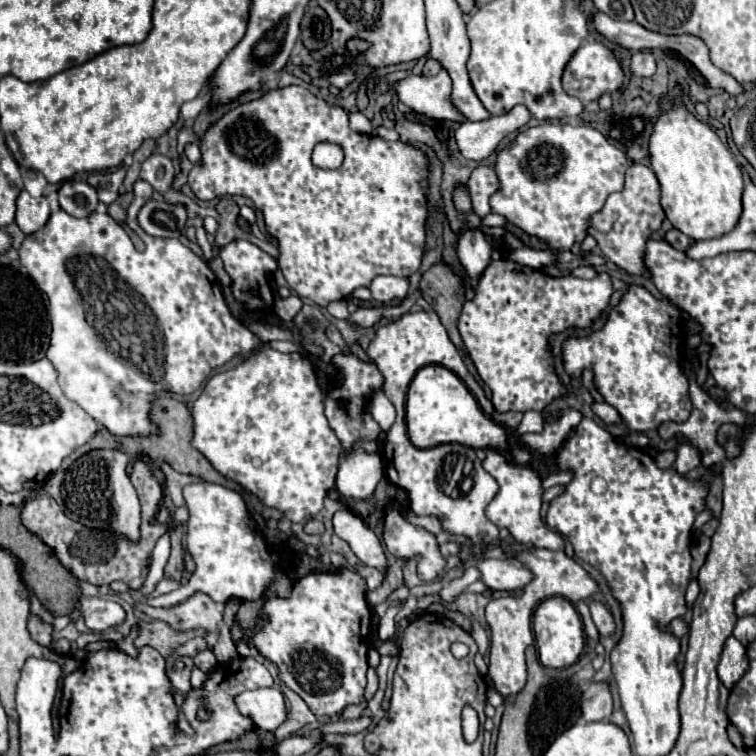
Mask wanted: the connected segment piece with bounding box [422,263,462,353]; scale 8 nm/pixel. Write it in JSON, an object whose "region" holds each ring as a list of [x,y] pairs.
{"region":[[[434,265],[430,267],[424,275],[422,275],[422,287],[426,287],[428,291],[424,291],[424,299],[434,307],[434,311],[438,313],[438,317],[442,319],[442,325],[446,327],[450,341],[456,345],[456,349],[462,353],[462,339],[458,333],[458,317],[462,313],[462,295],[460,295],[460,279],[444,265]]]}

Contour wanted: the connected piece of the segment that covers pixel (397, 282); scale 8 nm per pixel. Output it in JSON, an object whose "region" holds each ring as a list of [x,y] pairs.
{"region":[[[380,275],[372,281],[370,291],[372,291],[372,299],[376,299],[378,303],[402,301],[408,295],[408,281],[396,275]]]}

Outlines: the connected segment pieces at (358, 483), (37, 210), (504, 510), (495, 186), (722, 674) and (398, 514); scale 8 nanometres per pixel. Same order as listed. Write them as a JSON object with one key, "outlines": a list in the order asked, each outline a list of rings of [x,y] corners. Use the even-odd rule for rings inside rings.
{"outlines":[[[[362,449],[350,453],[344,453],[344,457],[340,459],[340,469],[338,469],[338,477],[336,477],[336,487],[342,495],[346,497],[354,497],[354,499],[366,499],[368,495],[374,493],[378,481],[382,479],[382,459],[378,453],[368,455]]],[[[26,189],[20,191],[20,195],[16,199],[16,205],[18,205],[16,223],[26,235],[42,229],[46,219],[50,217],[48,201],[44,197],[32,197]]],[[[486,449],[486,459],[482,461],[482,465],[500,485],[498,495],[488,505],[488,519],[496,527],[506,527],[516,543],[562,551],[564,549],[564,537],[558,531],[550,529],[540,517],[544,487],[542,487],[538,467],[534,467],[534,465],[516,465],[504,451],[498,451],[498,449]]],[[[478,165],[472,175],[470,175],[470,193],[472,193],[472,205],[474,205],[474,213],[484,219],[492,207],[490,207],[490,197],[494,193],[498,193],[500,189],[500,181],[494,173],[494,167],[486,167],[486,165]]],[[[730,636],[724,643],[722,655],[718,663],[718,677],[722,679],[726,689],[732,689],[738,679],[746,673],[748,655],[746,647],[734,636]]],[[[390,505],[386,509],[384,543],[394,557],[414,557],[418,563],[418,577],[424,583],[434,581],[446,565],[436,539],[426,529],[410,525],[398,505]]]]}

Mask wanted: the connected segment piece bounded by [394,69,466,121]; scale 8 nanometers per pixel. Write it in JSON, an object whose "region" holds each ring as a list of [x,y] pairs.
{"region":[[[444,69],[436,77],[408,75],[404,81],[396,83],[394,91],[400,101],[416,113],[442,121],[466,121],[450,101],[450,77]]]}

